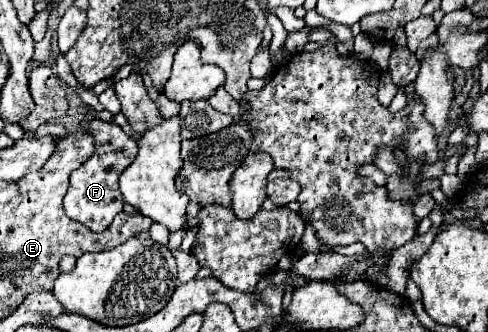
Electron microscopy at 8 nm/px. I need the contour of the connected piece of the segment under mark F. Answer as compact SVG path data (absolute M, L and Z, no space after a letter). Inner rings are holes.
M99 119L89 123L89 133L95 139L95 155L71 173L71 185L65 195L65 213L67 217L81 221L91 231L101 233L111 225L113 217L123 211L117 181L119 175L133 163L133 157L137 155L137 143L127 133L123 133L117 123L105 123Z

